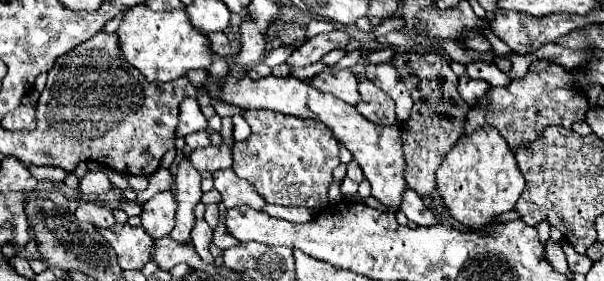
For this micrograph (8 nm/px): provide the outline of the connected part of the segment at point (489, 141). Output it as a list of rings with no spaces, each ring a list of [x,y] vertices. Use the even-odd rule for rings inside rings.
[[[481,128],[471,138],[461,138],[445,156],[445,162],[437,168],[437,190],[459,224],[473,232],[483,232],[495,224],[499,214],[513,210],[525,190],[525,178],[519,174],[515,156],[501,134],[493,128]]]

